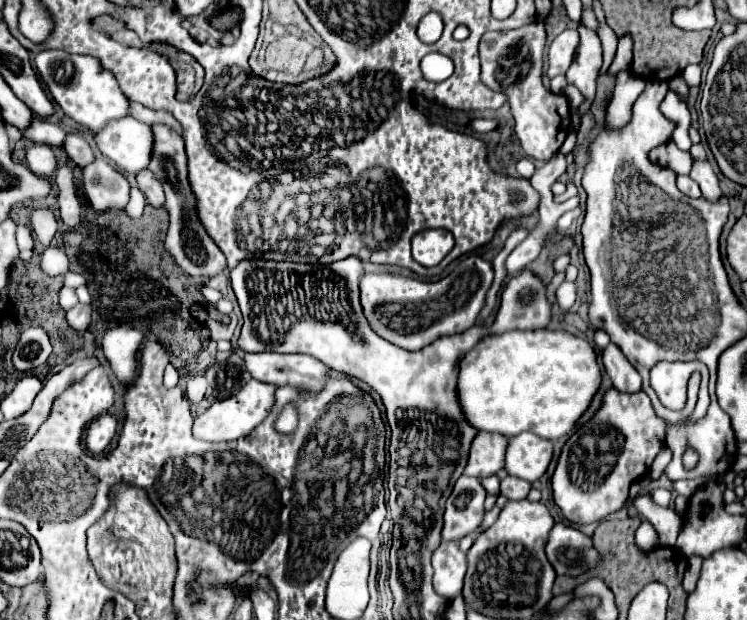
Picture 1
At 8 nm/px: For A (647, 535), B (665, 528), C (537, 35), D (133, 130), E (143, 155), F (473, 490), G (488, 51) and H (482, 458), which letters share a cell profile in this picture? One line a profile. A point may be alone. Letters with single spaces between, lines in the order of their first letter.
A
B
C G
D E
F
H

